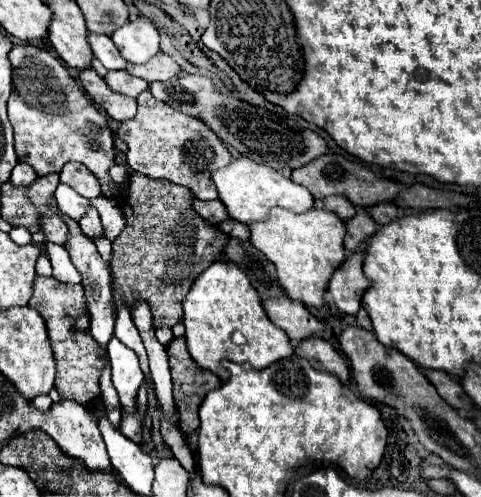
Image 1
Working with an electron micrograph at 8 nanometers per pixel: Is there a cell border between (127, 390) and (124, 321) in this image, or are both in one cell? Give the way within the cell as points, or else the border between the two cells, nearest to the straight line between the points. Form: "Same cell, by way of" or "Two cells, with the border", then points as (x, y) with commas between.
Two cells, with the border (114, 335), (125, 346), (128, 346), (135, 352), (143, 372)

